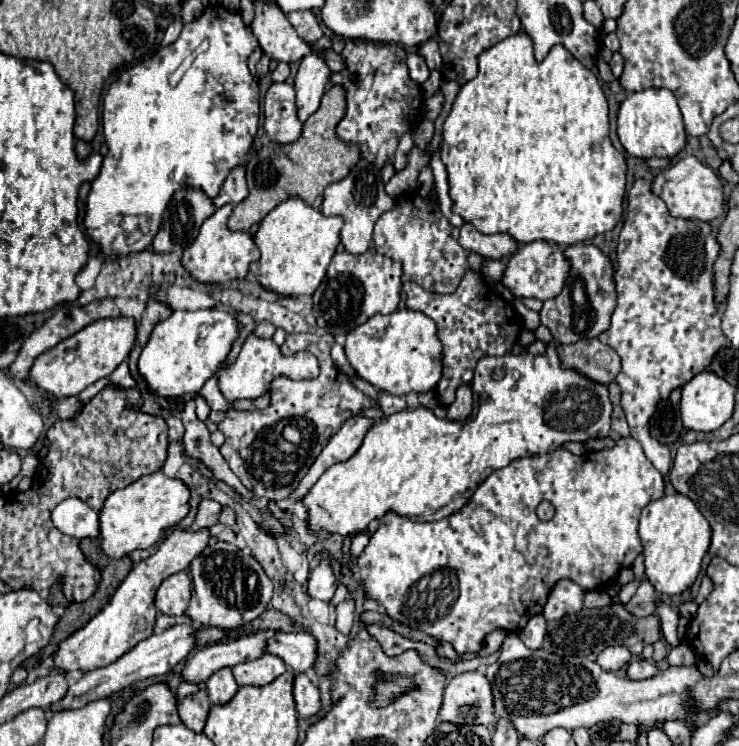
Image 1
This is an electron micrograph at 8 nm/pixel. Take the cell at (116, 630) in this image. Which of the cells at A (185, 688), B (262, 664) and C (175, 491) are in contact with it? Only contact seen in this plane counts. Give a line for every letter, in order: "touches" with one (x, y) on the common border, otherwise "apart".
A: apart
B: apart
C: touches (164, 538)

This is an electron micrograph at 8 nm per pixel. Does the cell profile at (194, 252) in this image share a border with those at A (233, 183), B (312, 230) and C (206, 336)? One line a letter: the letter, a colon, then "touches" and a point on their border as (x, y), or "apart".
A: touches (224, 205)
B: touches (258, 251)
C: apart

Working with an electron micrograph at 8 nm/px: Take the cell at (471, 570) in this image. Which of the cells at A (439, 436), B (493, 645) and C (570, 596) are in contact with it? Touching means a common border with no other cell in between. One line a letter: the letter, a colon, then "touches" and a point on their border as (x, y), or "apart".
A: touches (472, 494)
B: touches (488, 634)
C: touches (554, 587)

